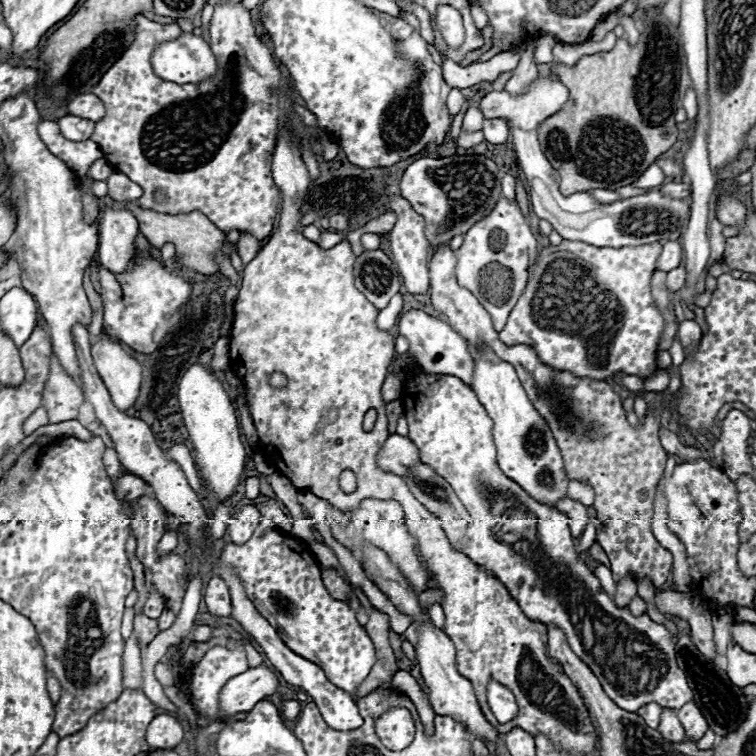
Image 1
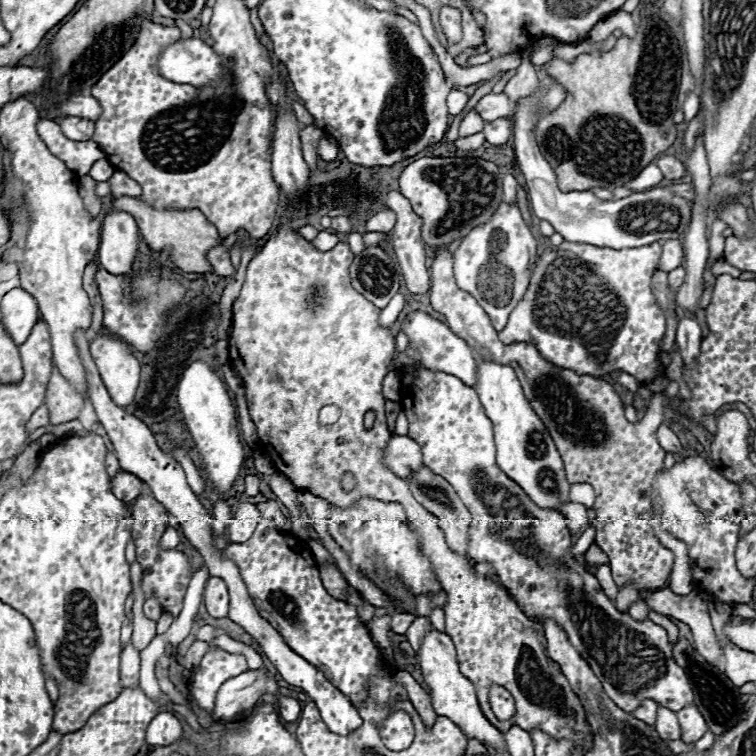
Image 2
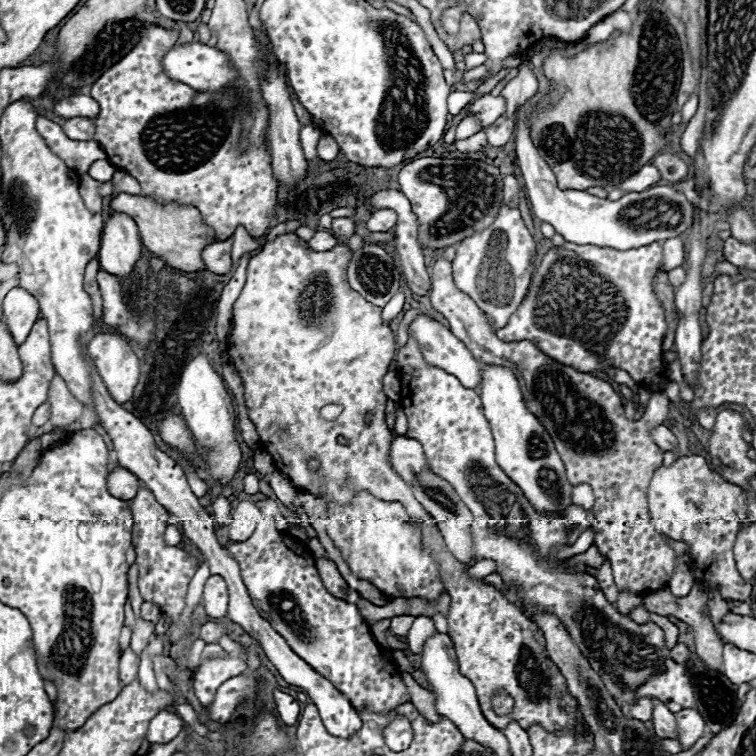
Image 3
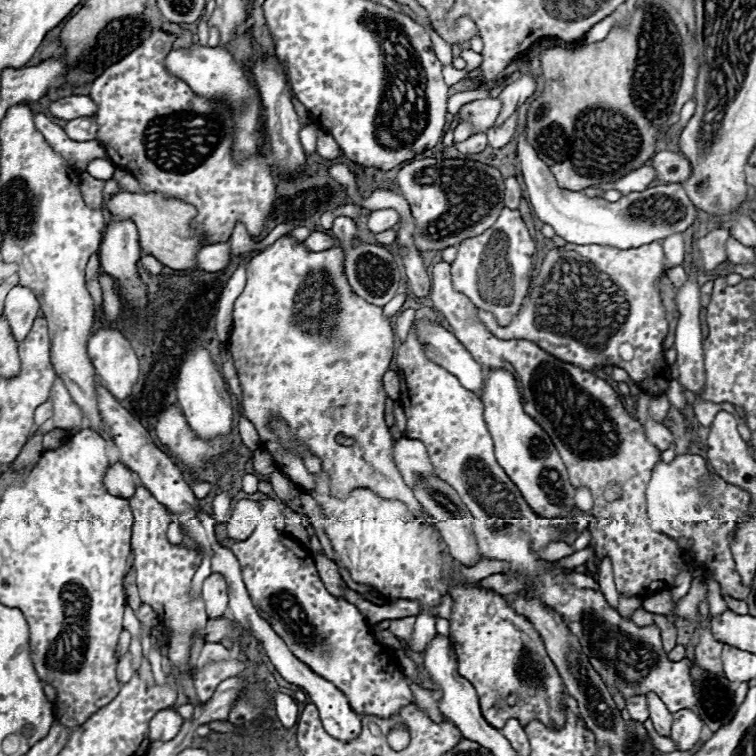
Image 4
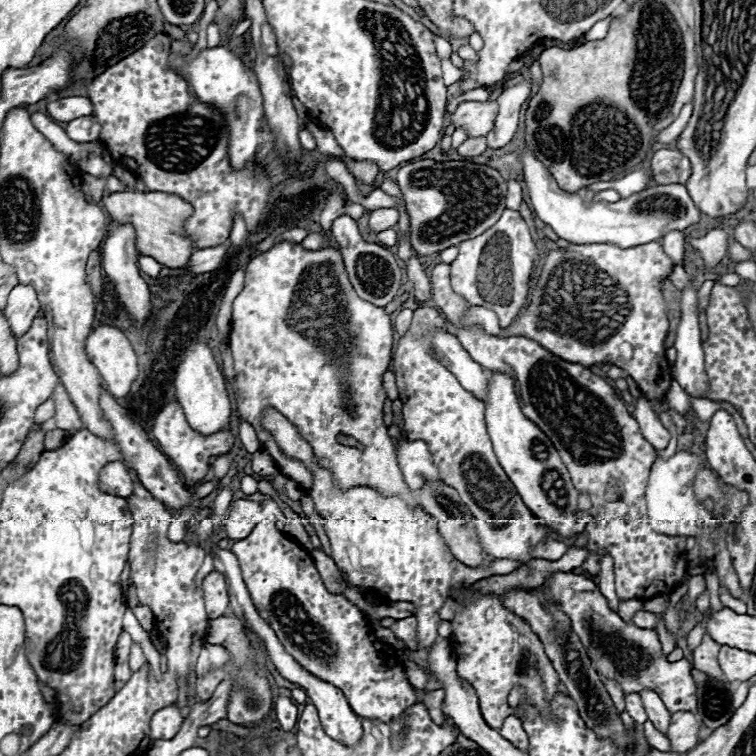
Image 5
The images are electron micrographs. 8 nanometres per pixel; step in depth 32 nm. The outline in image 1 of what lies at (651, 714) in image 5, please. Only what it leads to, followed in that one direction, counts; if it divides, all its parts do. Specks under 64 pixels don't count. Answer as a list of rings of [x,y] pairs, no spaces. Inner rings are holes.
[[[664,710],[664,718],[660,720],[660,734],[664,734],[664,738],[668,738],[668,742],[688,742],[686,732],[680,724],[680,720],[676,718],[676,712],[672,710]]]

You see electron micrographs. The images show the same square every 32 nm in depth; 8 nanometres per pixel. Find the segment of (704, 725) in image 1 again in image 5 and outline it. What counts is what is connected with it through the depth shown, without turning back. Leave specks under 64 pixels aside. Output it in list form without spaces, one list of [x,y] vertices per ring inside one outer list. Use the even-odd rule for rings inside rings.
[[[676,712],[672,714],[672,722],[668,728],[668,738],[672,742],[672,752],[688,752],[698,744],[700,722],[692,712]]]

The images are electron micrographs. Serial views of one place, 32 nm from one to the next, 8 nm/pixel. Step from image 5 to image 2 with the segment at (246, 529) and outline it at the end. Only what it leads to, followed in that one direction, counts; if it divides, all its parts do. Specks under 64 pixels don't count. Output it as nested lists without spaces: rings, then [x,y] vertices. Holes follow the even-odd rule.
[[[242,504],[236,510],[234,518],[226,526],[230,542],[236,542],[236,544],[246,542],[252,536],[252,532],[256,530],[258,522],[260,522],[260,512],[256,510],[256,506],[254,504]]]

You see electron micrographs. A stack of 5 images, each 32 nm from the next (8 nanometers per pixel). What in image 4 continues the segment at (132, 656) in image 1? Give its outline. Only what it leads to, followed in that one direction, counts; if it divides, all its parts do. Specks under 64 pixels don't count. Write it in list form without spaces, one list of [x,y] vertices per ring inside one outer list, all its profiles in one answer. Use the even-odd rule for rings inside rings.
[[[126,654],[122,660],[120,660],[120,664],[118,664],[118,680],[122,682],[122,684],[126,684],[126,682],[130,682],[130,678],[136,674],[136,670],[132,668],[132,654]]]

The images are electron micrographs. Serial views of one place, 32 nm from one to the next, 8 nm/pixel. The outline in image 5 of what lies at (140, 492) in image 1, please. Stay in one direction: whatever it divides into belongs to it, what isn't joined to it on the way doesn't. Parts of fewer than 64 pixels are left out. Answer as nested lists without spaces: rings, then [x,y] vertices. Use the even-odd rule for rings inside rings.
[[[110,462],[100,474],[100,488],[112,496],[128,498],[134,490],[134,480],[122,462]]]

